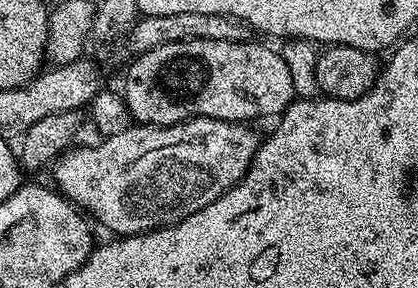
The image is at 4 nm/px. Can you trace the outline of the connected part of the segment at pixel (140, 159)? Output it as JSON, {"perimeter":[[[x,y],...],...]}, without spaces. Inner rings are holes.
{"perimeter":[[[190,117],[177,125],[133,123],[128,129],[101,139],[98,145],[78,144],[70,148],[57,158],[51,172],[61,196],[73,202],[94,222],[97,220],[103,228],[110,229],[113,232],[110,234],[150,233],[164,225],[179,223],[195,215],[195,211],[203,211],[203,207],[215,203],[215,199],[244,181],[245,172],[257,159],[258,144],[259,136],[253,127],[240,121]]]}

